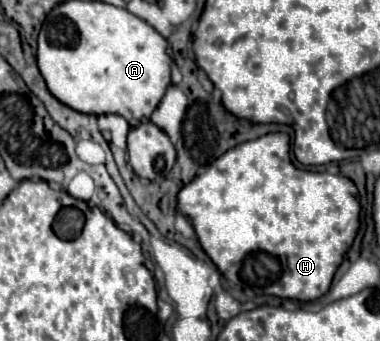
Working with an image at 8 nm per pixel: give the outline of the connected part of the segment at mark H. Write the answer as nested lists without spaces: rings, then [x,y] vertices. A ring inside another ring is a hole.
[[[268,133],[254,141],[236,145],[234,149],[230,149],[230,153],[224,153],[202,175],[198,175],[192,183],[188,183],[178,195],[178,211],[184,213],[192,221],[192,225],[196,229],[196,237],[200,237],[202,249],[208,253],[208,257],[214,261],[214,265],[220,269],[220,273],[230,283],[234,283],[242,289],[252,289],[254,293],[266,293],[266,295],[276,295],[276,297],[284,297],[284,299],[312,301],[312,299],[322,297],[330,289],[330,283],[332,283],[332,277],[334,277],[338,265],[344,261],[344,255],[348,253],[350,245],[356,239],[356,233],[360,229],[360,201],[356,195],[358,195],[358,189],[356,189],[354,181],[344,175],[298,169],[290,159],[290,137],[286,133]]]

